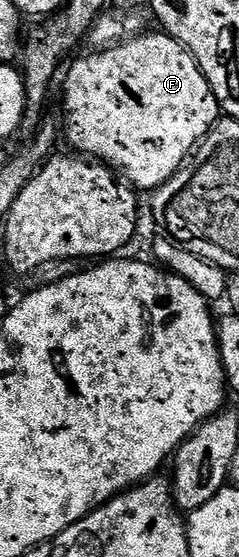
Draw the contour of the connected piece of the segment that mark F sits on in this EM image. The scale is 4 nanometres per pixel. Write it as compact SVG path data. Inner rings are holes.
M167 33L159 34L129 38L114 47L92 53L96 55L78 60L64 79L62 135L65 140L68 138L72 146L69 148L111 167L117 173L123 175L124 171L123 178L140 193L162 186L167 179L175 180L176 170L185 166L184 158L222 115L220 103L194 57L180 40Z

